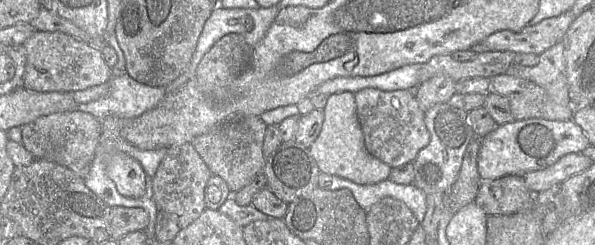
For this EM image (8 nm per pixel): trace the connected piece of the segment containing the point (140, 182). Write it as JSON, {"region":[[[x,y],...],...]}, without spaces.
{"region":[[[122,152],[113,154],[108,160],[106,171],[122,196],[138,198],[144,194],[146,174],[133,157]]]}

